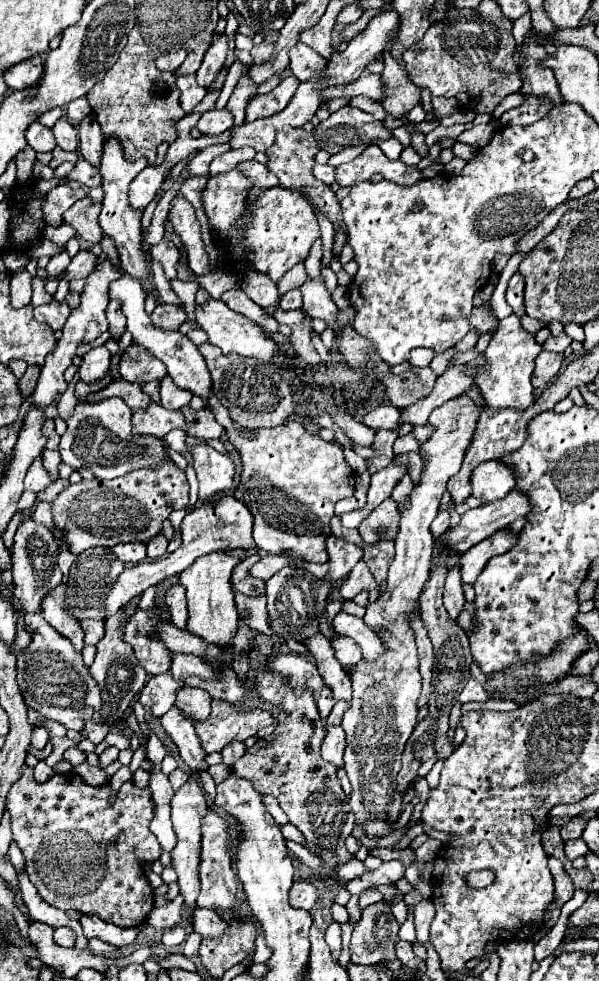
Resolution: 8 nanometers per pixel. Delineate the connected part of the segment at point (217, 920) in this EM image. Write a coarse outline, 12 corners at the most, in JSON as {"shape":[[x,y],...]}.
{"shape":[[194,908],[190,920],[202,938],[222,938],[228,924],[214,910]]}

